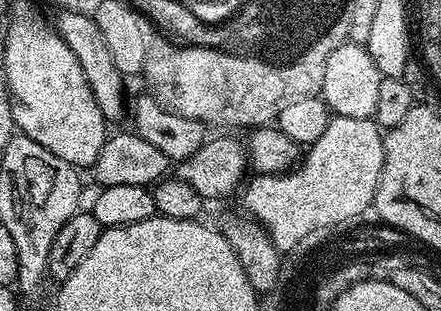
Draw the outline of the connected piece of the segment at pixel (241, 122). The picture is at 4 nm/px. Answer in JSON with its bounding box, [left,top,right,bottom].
[142,24,349,127]

